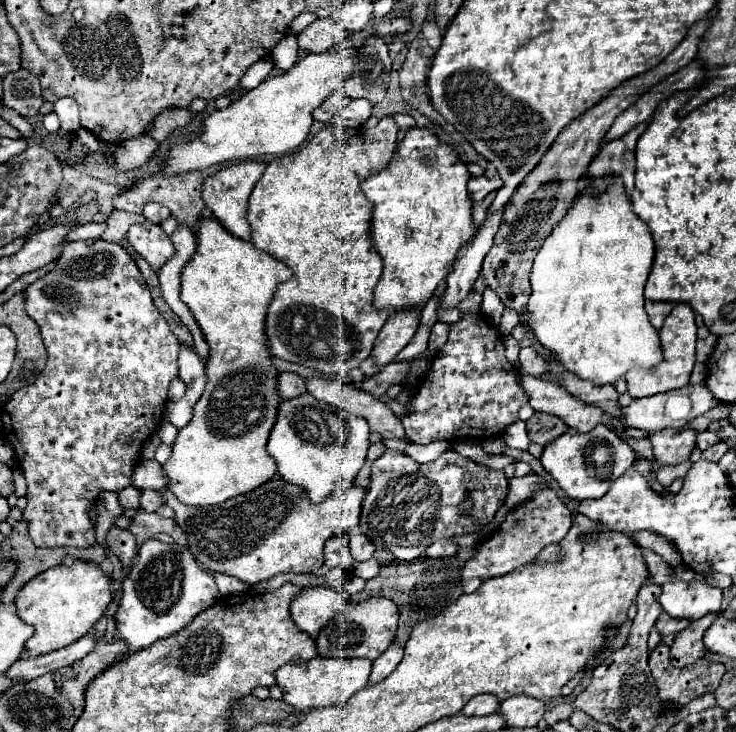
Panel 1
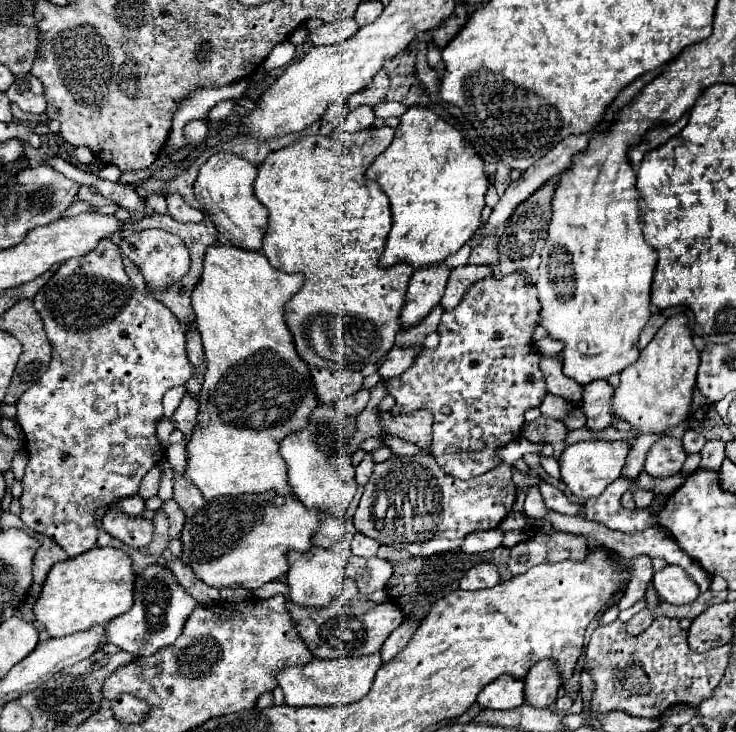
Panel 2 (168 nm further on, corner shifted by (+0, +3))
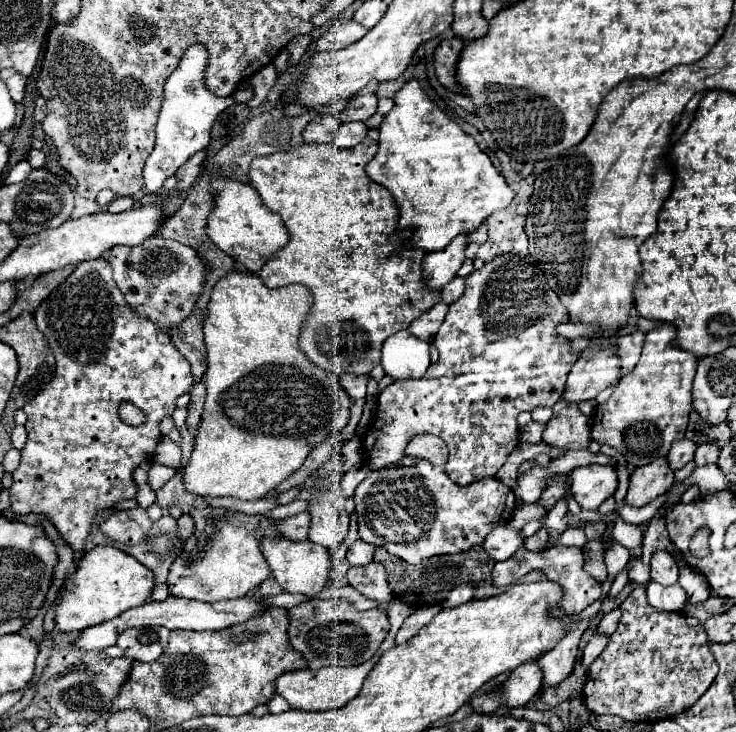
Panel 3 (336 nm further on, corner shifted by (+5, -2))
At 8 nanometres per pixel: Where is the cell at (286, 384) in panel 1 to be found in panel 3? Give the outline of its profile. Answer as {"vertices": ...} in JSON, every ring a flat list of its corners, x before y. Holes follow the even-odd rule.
{"vertices":[[341,375,339,377,345,391,351,395,353,401,357,399,363,399,367,395,367,381,369,381,369,375]]}

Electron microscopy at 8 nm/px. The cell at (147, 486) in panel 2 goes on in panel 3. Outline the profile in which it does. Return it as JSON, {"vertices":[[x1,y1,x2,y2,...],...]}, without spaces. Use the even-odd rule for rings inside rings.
{"vertices":[[153,465,151,467,151,471,149,471,149,485,153,487,153,489,159,489,159,487,163,487,173,475,175,475,177,471,173,469,173,467,165,467,165,465]]}

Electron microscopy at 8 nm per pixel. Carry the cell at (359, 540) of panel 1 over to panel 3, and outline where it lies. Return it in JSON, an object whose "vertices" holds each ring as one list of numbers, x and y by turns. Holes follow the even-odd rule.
{"vertices":[[357,539,349,551,347,551,347,561,353,565,353,567,363,567,363,565,369,565,373,561,373,551,375,547]]}

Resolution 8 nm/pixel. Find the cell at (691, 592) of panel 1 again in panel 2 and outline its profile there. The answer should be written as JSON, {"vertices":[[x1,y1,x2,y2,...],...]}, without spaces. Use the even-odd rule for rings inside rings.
{"vertices":[[666,566,664,570,654,574,652,582,660,600,674,606,690,604,700,594,698,584,680,566]]}

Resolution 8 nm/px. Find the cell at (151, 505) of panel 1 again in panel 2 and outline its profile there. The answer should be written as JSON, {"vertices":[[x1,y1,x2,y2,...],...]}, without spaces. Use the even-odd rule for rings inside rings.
{"vertices":[[168,500,168,502,162,502,162,510,166,512,166,516,170,520,170,538,178,538,182,526,184,526,184,512,182,512,182,508,174,500]]}

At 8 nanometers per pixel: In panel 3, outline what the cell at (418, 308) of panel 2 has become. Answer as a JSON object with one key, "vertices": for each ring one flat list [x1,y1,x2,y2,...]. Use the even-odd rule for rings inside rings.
{"vertices":[[463,233,463,237,455,237,447,249,439,249,439,253,427,253,423,259,423,279,431,289,447,285,455,275,457,269,465,261,465,247,469,239]]}

